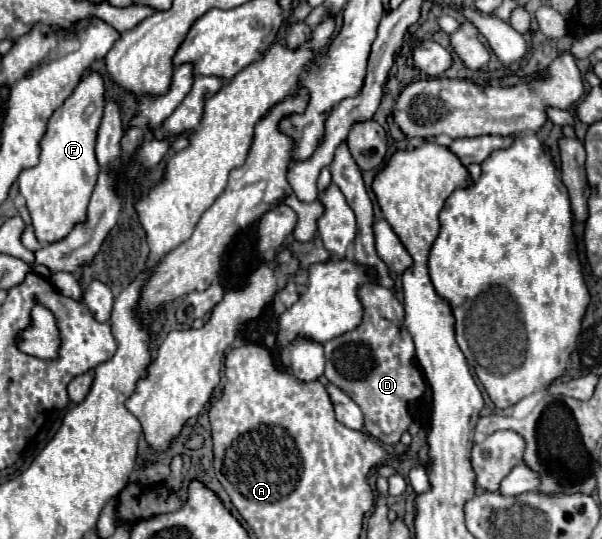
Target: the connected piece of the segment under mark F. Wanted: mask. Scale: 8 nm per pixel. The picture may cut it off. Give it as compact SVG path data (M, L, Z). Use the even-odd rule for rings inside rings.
M92 72L82 78L72 96L52 114L46 134L40 142L40 162L24 170L18 178L20 194L32 218L38 242L58 242L66 238L74 226L86 220L86 206L98 178L98 162L94 144L104 110L104 82L100 74Z

